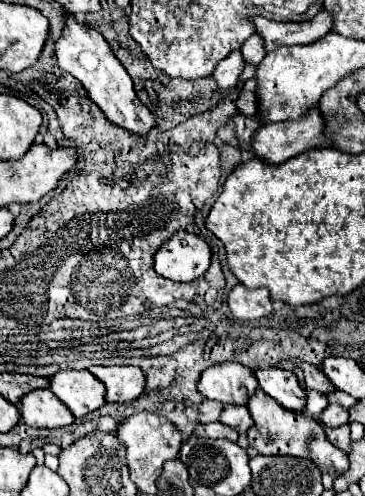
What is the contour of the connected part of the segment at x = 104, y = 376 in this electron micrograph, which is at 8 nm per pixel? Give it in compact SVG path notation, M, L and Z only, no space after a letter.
M89 367L89 371L107 387L109 403L135 401L145 389L145 375L139 367Z

